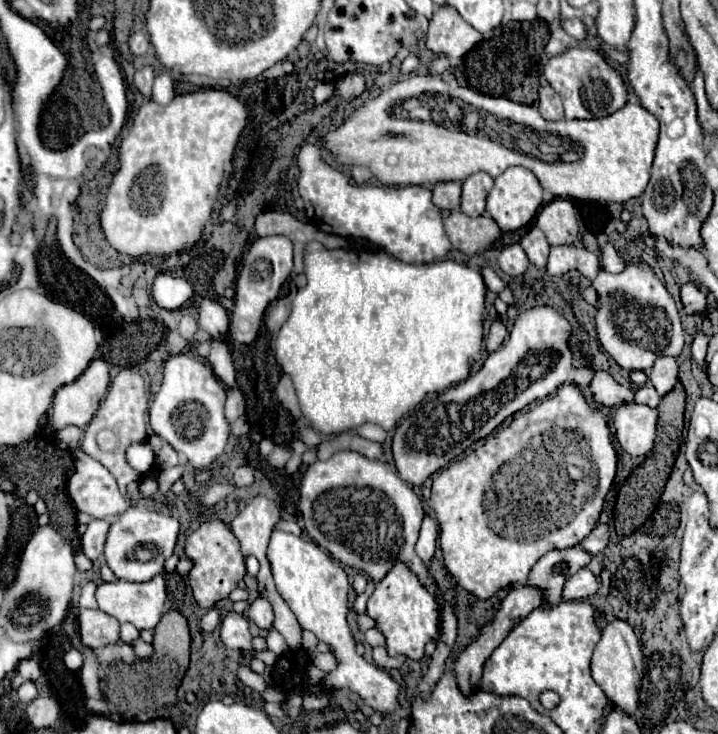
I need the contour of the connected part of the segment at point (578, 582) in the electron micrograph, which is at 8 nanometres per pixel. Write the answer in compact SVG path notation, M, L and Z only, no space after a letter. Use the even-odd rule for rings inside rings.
M588 567L580 569L576 575L572 575L562 589L562 601L580 601L580 599L588 599L598 591L598 581L592 575L592 571Z

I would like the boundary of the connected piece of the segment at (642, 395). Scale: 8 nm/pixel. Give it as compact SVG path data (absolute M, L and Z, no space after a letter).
M644 385L644 387L640 387L636 391L636 401L642 403L642 405L648 405L652 409L656 409L658 403L660 403L660 395L656 393L656 389L652 385Z

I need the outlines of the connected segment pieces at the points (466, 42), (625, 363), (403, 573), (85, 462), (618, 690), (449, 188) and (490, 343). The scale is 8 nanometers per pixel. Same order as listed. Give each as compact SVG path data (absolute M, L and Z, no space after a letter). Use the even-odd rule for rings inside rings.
M438 7L426 35L426 47L430 51L457 60L462 59L480 41L482 33L478 33L470 23L464 23L452 7Z
M628 259L624 261L624 269L620 273L602 269L592 281L592 287L598 293L598 307L594 317L598 343L622 369L652 369L656 355L670 355L672 339L676 339L676 355L682 351L684 331L676 303L666 285L658 279L646 261ZM614 315L618 315L616 321Z
M396 563L386 577L376 583L374 593L368 597L368 617L376 621L376 629L386 637L388 655L404 655L412 661L424 657L428 641L436 641L442 629L442 605L418 577L404 563Z
M80 449L74 451L74 459L76 459L76 471L68 481L68 493L70 493L70 497L72 497L78 511L84 511L84 513L92 515L94 519L112 519L112 517L124 513L132 505L120 493L116 479L112 477L112 473L100 461L92 459L90 455L86 455Z
M622 619L610 621L602 629L602 637L594 649L592 677L604 689L610 703L616 703L616 707L624 707L624 711L632 715L638 705L638 689L640 689L642 675L644 675L644 657L640 651L640 643L634 635L634 629Z
M460 181L436 183L432 193L434 193L432 201L436 203L436 207L440 207L444 211L460 209L460 193L462 193L462 183Z
M494 321L492 327L490 327L490 333L488 333L486 341L484 341L484 349L486 349L488 353L496 351L496 349L502 345L504 337L506 337L506 327L504 327L500 321Z

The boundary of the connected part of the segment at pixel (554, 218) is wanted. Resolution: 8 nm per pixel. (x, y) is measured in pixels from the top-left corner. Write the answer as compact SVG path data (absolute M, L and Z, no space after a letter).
M554 199L542 207L536 225L544 231L550 245L572 245L578 241L576 209L566 199Z

